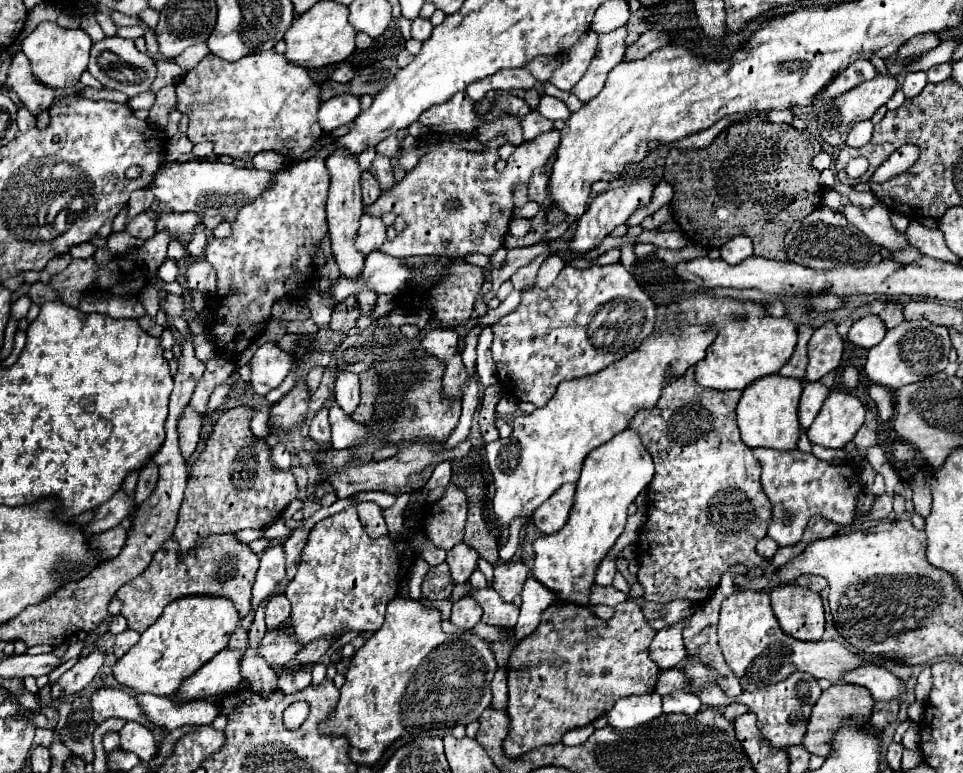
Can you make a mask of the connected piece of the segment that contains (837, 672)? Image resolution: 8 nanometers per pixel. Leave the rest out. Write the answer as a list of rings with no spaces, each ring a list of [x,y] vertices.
[[[738,590],[724,600],[718,622],[718,646],[722,650],[726,664],[732,668],[744,690],[776,684],[796,670],[808,672],[818,680],[826,678],[832,684],[840,684],[844,672],[870,664],[868,656],[852,654],[836,640],[802,642],[784,634],[770,608],[770,594],[766,590],[764,592]]]

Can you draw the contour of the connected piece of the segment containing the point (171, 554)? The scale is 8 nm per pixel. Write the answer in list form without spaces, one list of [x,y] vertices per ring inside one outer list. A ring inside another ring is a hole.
[[[232,534],[210,536],[196,550],[188,552],[178,558],[178,544],[174,538],[166,540],[164,546],[152,558],[152,564],[134,580],[124,584],[116,598],[122,600],[122,616],[128,620],[128,628],[136,632],[144,632],[156,618],[162,614],[166,604],[176,598],[190,596],[190,594],[212,594],[212,596],[226,596],[236,604],[240,618],[250,614],[250,590],[254,584],[254,576],[258,570],[258,556],[246,546],[236,542]]]

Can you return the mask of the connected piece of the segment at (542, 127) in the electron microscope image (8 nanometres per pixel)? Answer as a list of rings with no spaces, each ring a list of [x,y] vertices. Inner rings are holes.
[[[528,112],[524,118],[518,118],[524,128],[524,140],[534,140],[536,136],[554,128],[554,122],[542,118],[538,112]]]

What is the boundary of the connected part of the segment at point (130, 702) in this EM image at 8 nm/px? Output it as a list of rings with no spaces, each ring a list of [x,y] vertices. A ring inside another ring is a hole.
[[[100,688],[98,692],[92,694],[90,700],[92,700],[92,712],[94,712],[96,722],[104,722],[110,716],[118,716],[118,718],[124,718],[124,720],[136,720],[138,724],[146,726],[152,732],[158,748],[162,746],[164,738],[170,734],[166,728],[152,724],[152,720],[148,720],[148,716],[140,708],[136,696],[126,694],[124,690]]]

